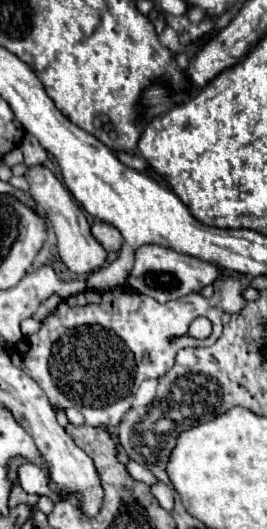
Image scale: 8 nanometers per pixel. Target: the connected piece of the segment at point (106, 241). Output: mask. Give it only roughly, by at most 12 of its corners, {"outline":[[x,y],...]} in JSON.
{"outline":[[96,223],[92,235],[106,251],[120,251],[120,231],[106,223]]}

